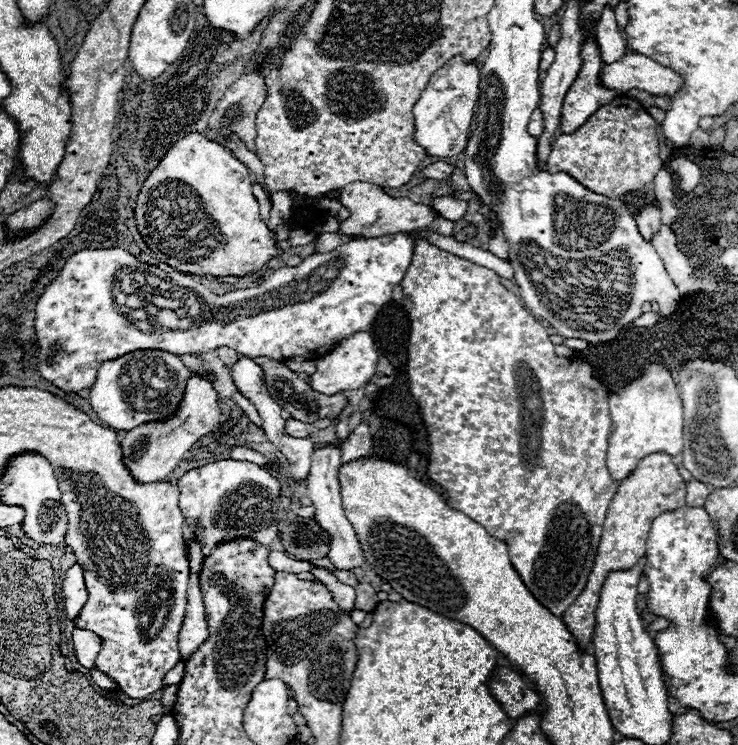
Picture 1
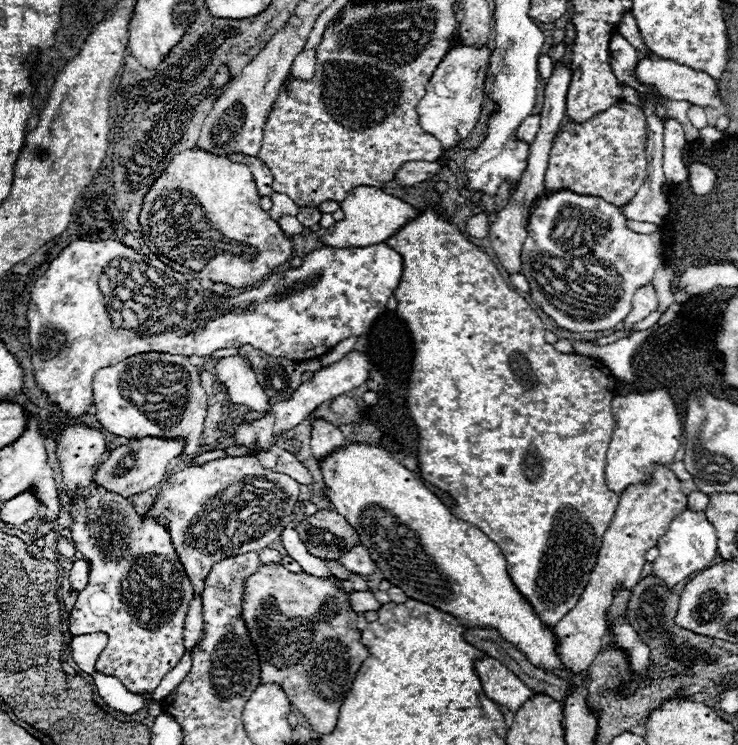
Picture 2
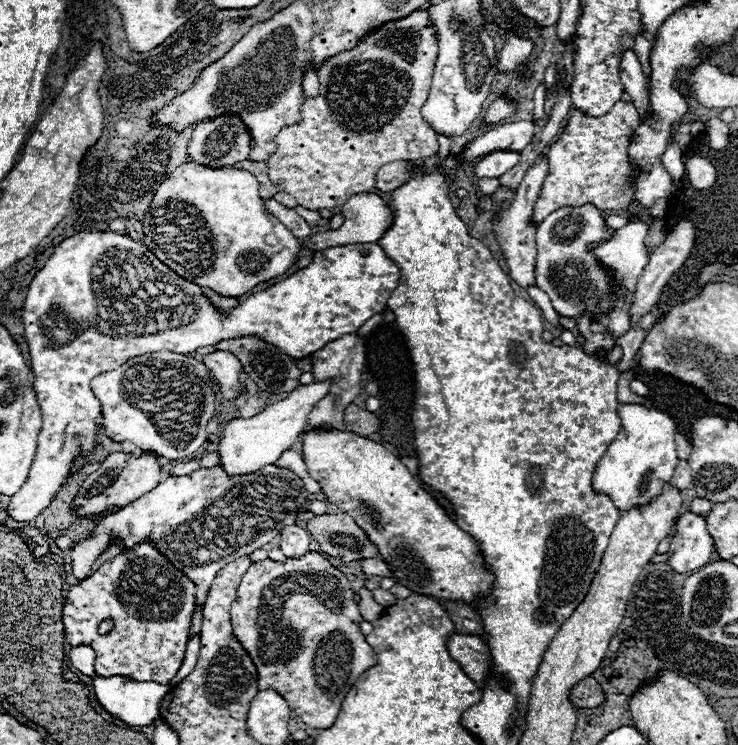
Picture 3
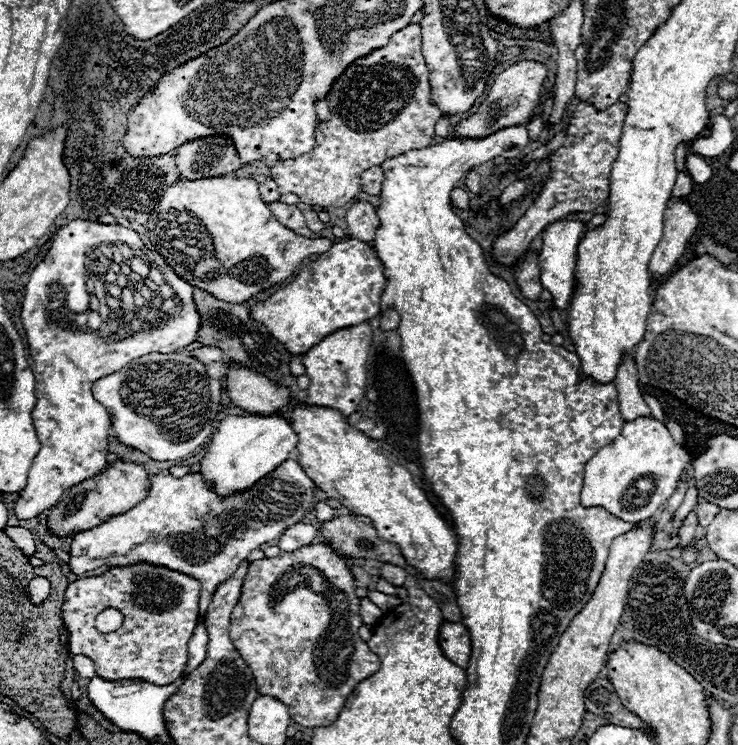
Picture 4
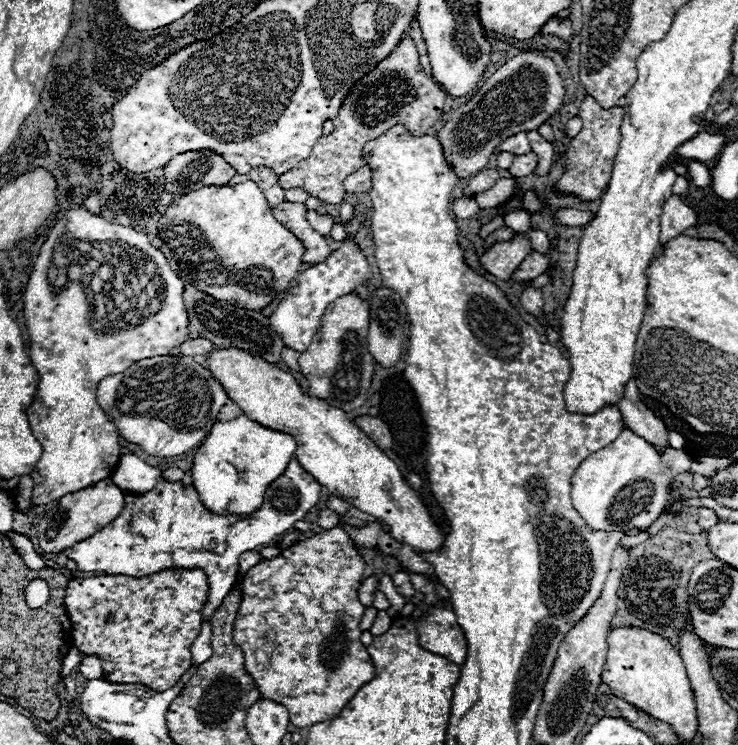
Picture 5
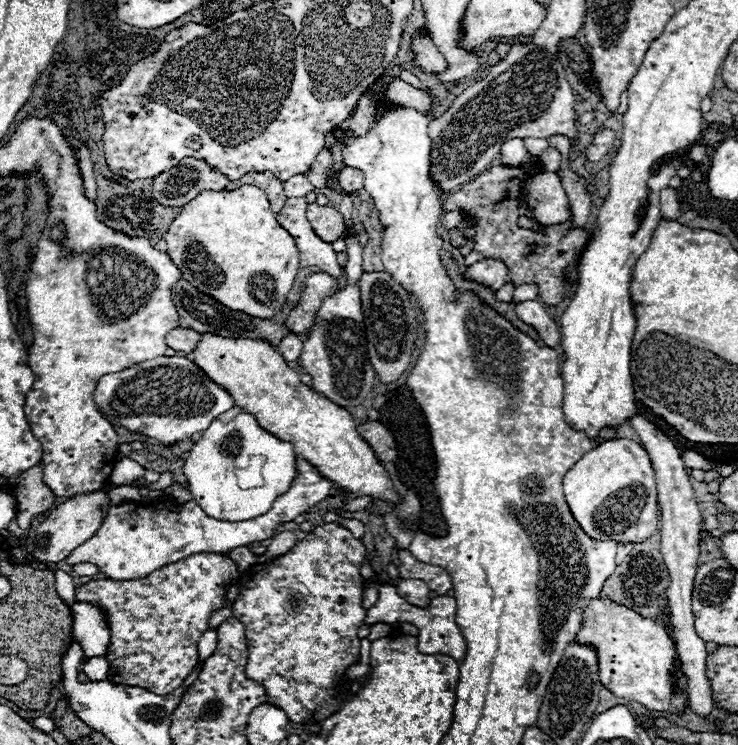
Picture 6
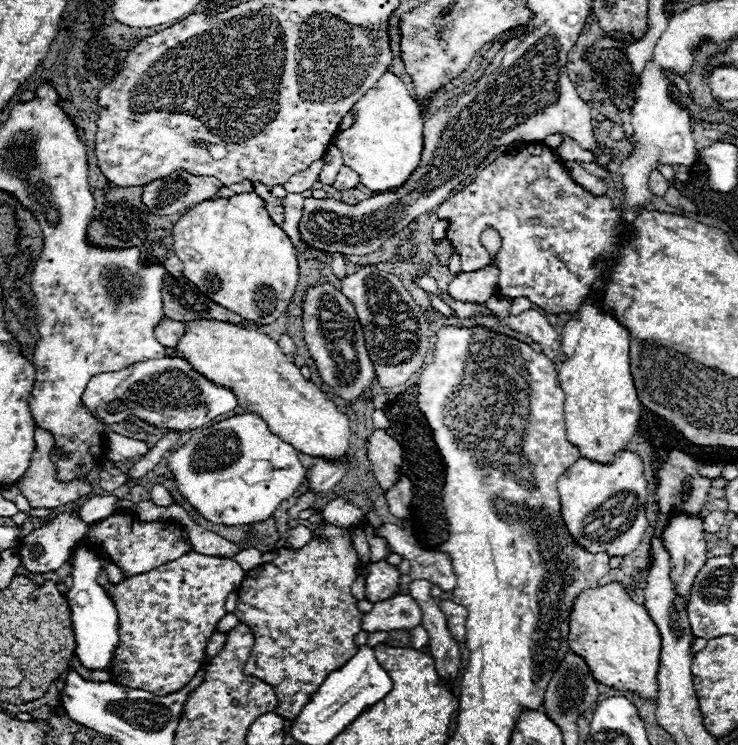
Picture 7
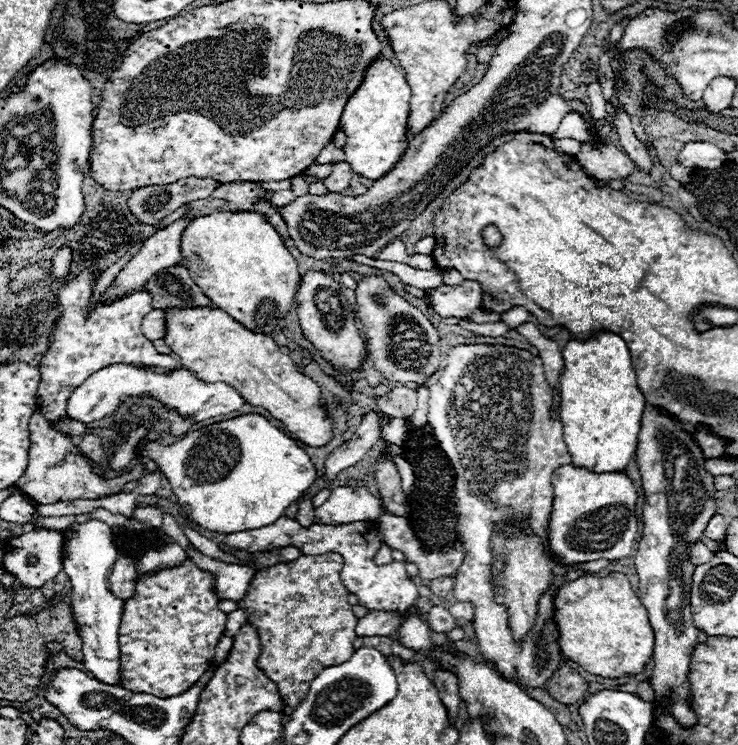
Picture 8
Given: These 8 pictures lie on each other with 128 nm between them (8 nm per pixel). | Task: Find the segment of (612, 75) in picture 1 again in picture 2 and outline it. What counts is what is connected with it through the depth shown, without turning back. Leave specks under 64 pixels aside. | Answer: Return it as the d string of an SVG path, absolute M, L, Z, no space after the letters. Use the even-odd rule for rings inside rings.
M644 56L638 60L636 64L636 78L654 92L660 92L662 96L670 98L670 100L686 100L690 104L702 106L702 108L718 108L722 104L722 100L718 98L718 88L716 82L704 74L704 72L696 72L688 66L680 66L676 62L670 60L652 60L650 56Z

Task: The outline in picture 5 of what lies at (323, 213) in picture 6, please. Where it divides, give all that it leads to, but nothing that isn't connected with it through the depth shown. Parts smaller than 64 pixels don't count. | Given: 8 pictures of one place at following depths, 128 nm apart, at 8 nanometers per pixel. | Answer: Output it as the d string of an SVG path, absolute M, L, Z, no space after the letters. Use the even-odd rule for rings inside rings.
M306 210L306 218L308 218L310 226L312 226L318 234L322 234L322 236L328 236L330 230L332 230L332 226L334 226L334 220L332 220L330 216L320 216L320 214L316 214L314 210Z

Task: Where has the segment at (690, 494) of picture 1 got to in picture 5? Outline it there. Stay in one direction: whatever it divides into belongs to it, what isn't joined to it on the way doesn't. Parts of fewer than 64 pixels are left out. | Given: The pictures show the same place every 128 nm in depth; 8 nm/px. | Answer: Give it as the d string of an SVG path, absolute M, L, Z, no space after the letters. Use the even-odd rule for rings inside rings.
M700 508L700 510L698 510L698 524L702 526L702 530L712 528L718 520L720 520L720 518L716 516L714 510L710 510L710 508Z

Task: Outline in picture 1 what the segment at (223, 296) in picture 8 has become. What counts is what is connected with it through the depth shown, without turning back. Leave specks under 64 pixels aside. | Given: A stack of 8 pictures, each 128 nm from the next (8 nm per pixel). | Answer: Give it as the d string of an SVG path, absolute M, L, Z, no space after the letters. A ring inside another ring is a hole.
M192 132L172 144L158 166L144 180L134 206L136 226L148 248L160 262L172 266L178 272L206 274L206 276L246 276L260 270L272 256L282 250L276 248L274 232L260 220L258 202L252 194L250 170L222 144ZM352 182L340 192L340 202L350 210L350 218L340 222L340 232L346 236L360 236L360 238L380 238L386 234L396 232L412 232L430 228L438 212L434 212L426 204L414 204L408 198L390 198L384 194L382 188L370 182Z

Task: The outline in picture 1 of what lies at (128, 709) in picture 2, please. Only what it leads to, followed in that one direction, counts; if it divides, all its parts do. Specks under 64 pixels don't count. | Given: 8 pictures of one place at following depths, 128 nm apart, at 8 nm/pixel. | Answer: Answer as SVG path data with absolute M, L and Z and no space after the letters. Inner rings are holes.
M92 670L90 672L90 678L92 678L92 682L96 684L96 686L100 686L100 688L104 688L104 690L116 690L118 686L116 686L116 682L112 682L112 678L108 678L106 674L102 674L100 670Z

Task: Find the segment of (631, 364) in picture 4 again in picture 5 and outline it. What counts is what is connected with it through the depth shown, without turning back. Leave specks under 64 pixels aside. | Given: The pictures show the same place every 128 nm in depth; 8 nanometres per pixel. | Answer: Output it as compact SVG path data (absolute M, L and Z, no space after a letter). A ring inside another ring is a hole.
M630 378L624 386L624 396L620 400L620 412L624 418L626 428L630 428L634 434L640 434L642 438L648 438L654 446L668 446L668 434L664 422L640 400L640 392L636 388L636 380Z

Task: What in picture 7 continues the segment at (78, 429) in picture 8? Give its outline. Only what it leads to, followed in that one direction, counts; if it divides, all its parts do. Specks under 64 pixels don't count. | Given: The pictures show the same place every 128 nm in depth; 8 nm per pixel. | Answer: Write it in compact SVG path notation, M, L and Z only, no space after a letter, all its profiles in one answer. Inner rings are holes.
M108 432L108 442L106 442L106 456L112 462L122 462L132 456L144 456L148 452L148 446L140 440L132 440L126 436L120 436L116 432Z

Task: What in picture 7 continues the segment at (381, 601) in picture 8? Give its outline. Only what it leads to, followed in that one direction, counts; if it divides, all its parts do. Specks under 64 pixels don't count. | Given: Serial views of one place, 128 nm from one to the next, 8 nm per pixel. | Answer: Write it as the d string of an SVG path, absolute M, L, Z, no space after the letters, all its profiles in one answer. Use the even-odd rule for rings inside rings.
M374 562L366 570L366 600L380 602L398 592L400 572L388 562Z

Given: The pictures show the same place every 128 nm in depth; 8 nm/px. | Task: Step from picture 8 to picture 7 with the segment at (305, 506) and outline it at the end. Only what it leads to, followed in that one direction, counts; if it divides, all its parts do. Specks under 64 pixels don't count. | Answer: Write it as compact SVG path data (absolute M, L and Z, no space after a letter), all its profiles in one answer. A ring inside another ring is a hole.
M296 526L292 532L290 532L290 538L288 538L288 548L302 548L306 546L306 542L310 542L312 538L312 530L306 528L306 526Z

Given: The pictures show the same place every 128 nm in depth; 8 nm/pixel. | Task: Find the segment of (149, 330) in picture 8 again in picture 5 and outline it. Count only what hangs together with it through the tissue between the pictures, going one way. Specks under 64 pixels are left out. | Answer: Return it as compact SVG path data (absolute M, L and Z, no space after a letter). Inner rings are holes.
M188 338L182 346L180 346L180 352L184 354L184 356L198 356L198 354L202 354L202 356L206 356L208 352L212 352L214 350L214 344L212 342L208 342L208 340L204 340L204 338Z

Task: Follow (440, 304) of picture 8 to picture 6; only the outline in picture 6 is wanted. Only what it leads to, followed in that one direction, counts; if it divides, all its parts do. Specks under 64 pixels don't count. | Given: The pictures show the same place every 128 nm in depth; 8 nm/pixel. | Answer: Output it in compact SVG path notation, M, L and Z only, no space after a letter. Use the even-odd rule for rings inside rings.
M484 258L484 260L468 266L466 272L464 272L464 276L490 286L492 290L500 290L504 286L504 282L506 282L508 266L502 260Z

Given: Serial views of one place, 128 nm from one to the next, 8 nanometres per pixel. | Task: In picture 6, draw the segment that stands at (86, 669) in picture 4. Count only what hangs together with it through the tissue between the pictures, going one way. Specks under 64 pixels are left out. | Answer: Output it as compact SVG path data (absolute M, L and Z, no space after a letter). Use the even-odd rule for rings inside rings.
M94 656L94 658L88 658L84 662L84 674L94 682L94 680L106 680L108 678L108 662L106 658L100 658L100 656Z

